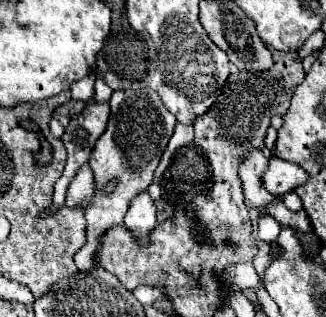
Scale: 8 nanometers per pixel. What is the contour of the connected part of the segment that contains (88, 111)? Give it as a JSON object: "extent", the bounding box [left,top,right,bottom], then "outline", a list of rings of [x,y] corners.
{"extent":[52,102,110,208],"outline":[[[92,102],[78,116],[74,116],[70,120],[70,124],[66,126],[66,134],[64,134],[62,142],[68,152],[68,162],[66,162],[62,176],[54,184],[54,196],[52,196],[54,208],[64,206],[68,182],[72,182],[72,178],[76,176],[80,166],[84,166],[88,162],[94,142],[100,138],[100,134],[106,128],[108,114],[110,114],[110,106],[106,102],[102,102],[102,104]]]}

